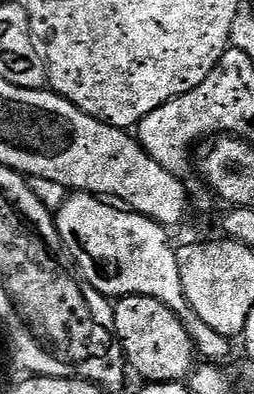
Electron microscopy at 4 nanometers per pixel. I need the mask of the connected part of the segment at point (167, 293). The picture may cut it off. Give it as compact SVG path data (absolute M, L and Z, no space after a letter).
M73 192L66 195L60 208L55 212L57 233L61 245L65 248L68 259L75 265L76 271L83 277L84 283L90 284L99 294L107 298L123 296L146 296L163 302L183 322L187 334L193 340L193 347L201 352L206 361L225 362L229 356L229 340L216 332L200 313L193 311L187 302L183 290L183 278L179 278L179 262L177 248L169 241L169 236L162 225L156 224L149 216L144 216L132 210L126 210L108 199L92 196L89 192Z

